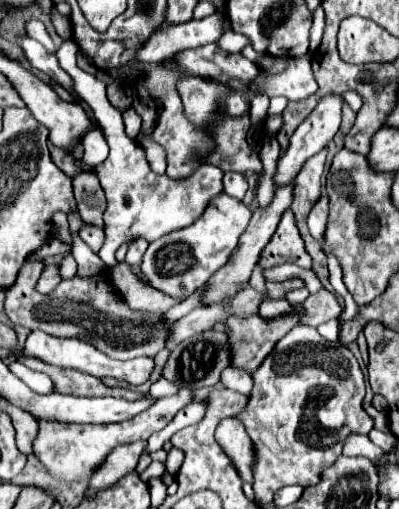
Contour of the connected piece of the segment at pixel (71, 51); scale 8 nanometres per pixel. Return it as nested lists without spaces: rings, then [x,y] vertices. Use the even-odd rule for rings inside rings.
[[[64,41],[56,51],[56,57],[60,59],[60,67],[74,79],[78,95],[92,109],[92,115],[98,121],[100,129],[104,131],[106,143],[110,147],[108,159],[96,167],[100,185],[108,199],[108,207],[104,211],[105,241],[98,255],[107,267],[113,267],[116,265],[116,249],[122,243],[130,243],[136,237],[154,241],[166,233],[192,225],[196,217],[204,213],[204,209],[208,207],[208,201],[224,193],[224,185],[222,185],[224,173],[218,167],[208,163],[202,165],[192,177],[184,181],[174,181],[166,173],[164,175],[154,173],[146,163],[144,149],[124,133],[122,113],[108,101],[104,81],[82,71],[76,65],[76,51],[78,51],[78,45],[74,41]]]

